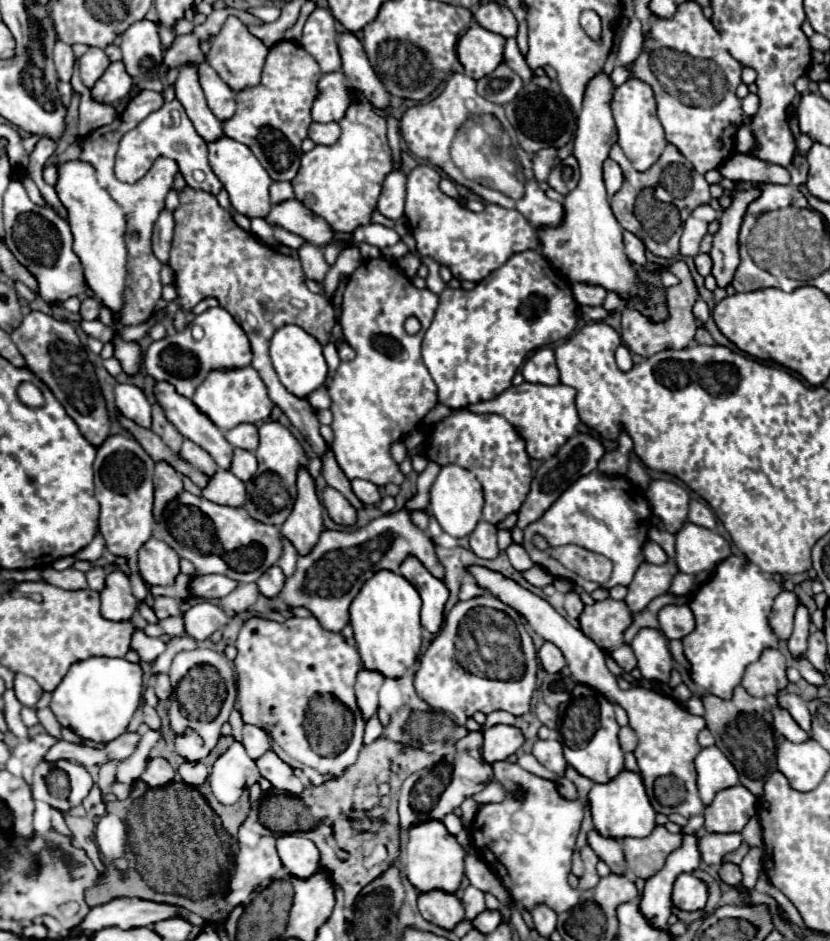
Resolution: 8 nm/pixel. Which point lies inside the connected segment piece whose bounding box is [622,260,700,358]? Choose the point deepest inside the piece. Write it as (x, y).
(643, 336)

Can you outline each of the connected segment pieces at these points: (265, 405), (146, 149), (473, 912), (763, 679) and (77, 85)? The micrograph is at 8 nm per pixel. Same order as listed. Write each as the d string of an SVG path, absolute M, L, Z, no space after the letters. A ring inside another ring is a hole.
M252 366L232 368L232 370L210 370L206 380L196 388L192 402L222 430L234 428L242 422L262 422L268 420L274 404L268 398L268 388L260 380L258 372Z
M174 100L174 102L166 102L158 112L154 112L152 116L148 116L144 122L140 122L134 130L130 130L122 142L120 142L120 148L118 148L118 154L116 154L116 178L122 180L122 182L138 182L148 170L150 166L154 164L156 158L160 156L166 156L166 158L172 158L178 162L180 166L180 172L182 176L186 178L186 184L192 186L192 188L198 188L198 190L206 190L206 192L212 192L214 196L222 190L222 182L218 180L218 176L214 174L214 170L210 168L208 164L208 150L206 150L206 142L200 140L198 132L194 130L190 118L186 116L184 112L184 106ZM172 110L178 110L182 114L182 122L180 126L174 126L172 122ZM194 170L202 170L206 174L206 178L202 182L196 182L194 178Z
M468 886L466 892L464 892L464 898L462 898L462 906L464 906L466 918L468 918L468 920L474 920L480 912L486 910L484 892L478 890L478 888L474 888L474 886Z
M766 648L760 654L760 660L746 668L742 686L752 696L776 696L788 686L784 656L776 648Z
M79 58L75 60L74 72L70 83L73 90L81 95L78 132L80 132L80 136L86 136L86 132L92 132L92 130L96 130L100 126L110 124L118 116L118 112L116 112L114 106L96 102L92 98L90 89L86 88L80 79L78 60Z

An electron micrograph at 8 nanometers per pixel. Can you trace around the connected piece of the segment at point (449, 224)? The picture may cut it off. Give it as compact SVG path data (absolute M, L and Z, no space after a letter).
M416 166L408 174L406 182L404 214L408 216L420 256L430 256L438 264L448 266L452 276L458 280L480 282L490 272L500 268L510 256L540 248L537 229L532 228L520 212L498 204L486 204L478 214L470 212L458 200L442 194L438 182L440 174L432 166Z

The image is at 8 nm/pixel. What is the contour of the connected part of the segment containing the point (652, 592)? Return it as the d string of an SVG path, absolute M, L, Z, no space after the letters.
M670 560L662 566L650 562L640 564L640 568L634 574L634 580L628 586L628 596L626 596L626 606L630 614L642 612L654 598L666 594L674 574L676 566Z

